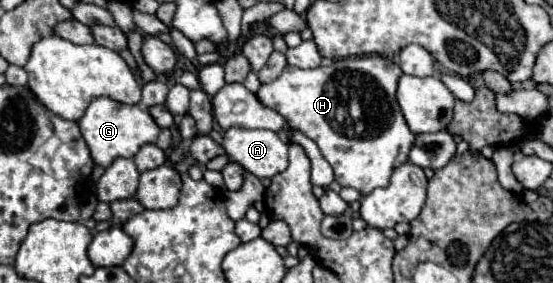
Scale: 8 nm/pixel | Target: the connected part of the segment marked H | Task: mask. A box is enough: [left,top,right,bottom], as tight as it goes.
[256,55,414,195]

